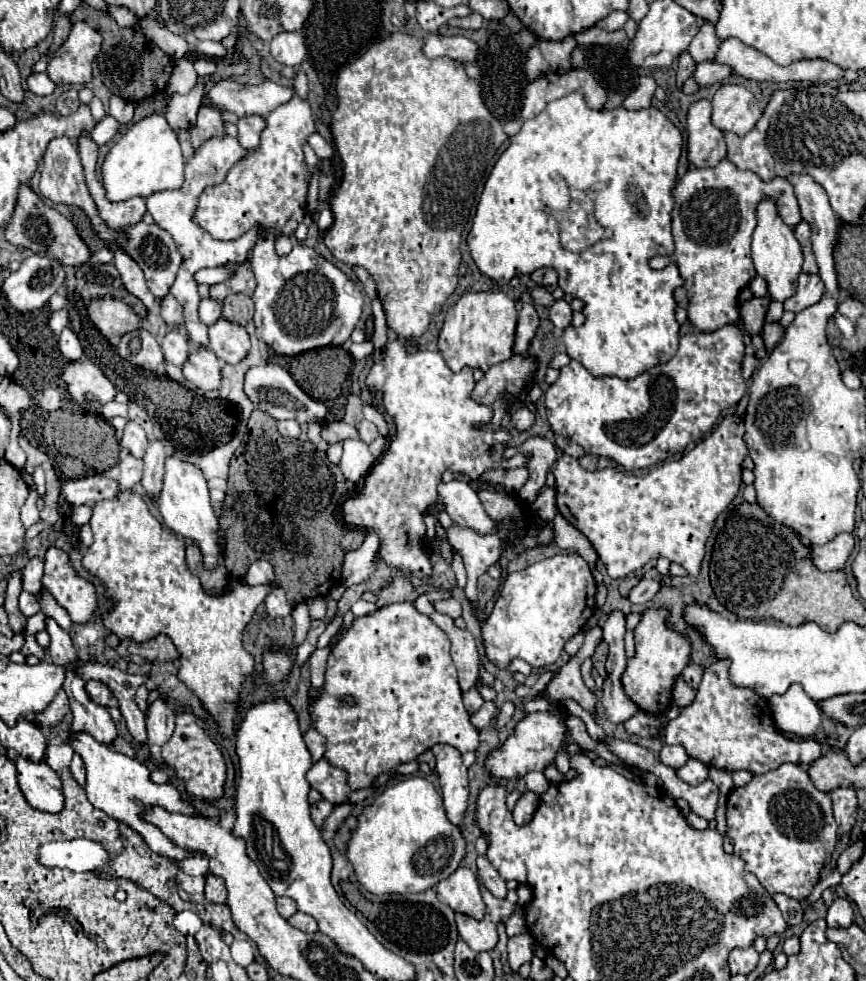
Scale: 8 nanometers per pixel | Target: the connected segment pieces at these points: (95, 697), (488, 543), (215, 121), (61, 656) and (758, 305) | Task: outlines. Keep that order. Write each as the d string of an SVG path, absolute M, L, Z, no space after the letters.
M86 682L86 692L92 698L92 702L100 704L100 706L118 706L118 700L114 698L114 694L110 692L110 688L102 682Z
M452 524L450 528L446 528L446 540L464 558L464 566L468 572L468 586L464 588L464 592L466 592L466 598L472 602L474 610L478 612L480 606L478 606L476 580L482 574L486 574L492 564L500 560L500 538L498 534L480 536L470 528Z
M200 108L196 124L190 128L190 136L194 148L198 148L202 140L208 140L212 136L224 136L224 122L220 112L214 108Z
M46 618L46 632L50 634L48 652L52 656L52 662L68 668L68 664L76 660L76 652L72 646L70 634L66 630L62 630L54 618Z
M764 296L764 298L746 300L740 306L740 316L742 316L742 322L744 322L744 330L746 332L750 332L750 334L760 334L762 332L764 322L766 322L764 318L766 318L768 304L770 304L770 298Z

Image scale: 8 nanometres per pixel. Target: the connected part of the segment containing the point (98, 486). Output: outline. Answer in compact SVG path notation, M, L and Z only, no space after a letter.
M104 474L86 476L80 480L58 480L58 488L64 500L70 502L72 506L78 506L78 504L92 506L98 500L114 498L118 494L118 484L106 478Z

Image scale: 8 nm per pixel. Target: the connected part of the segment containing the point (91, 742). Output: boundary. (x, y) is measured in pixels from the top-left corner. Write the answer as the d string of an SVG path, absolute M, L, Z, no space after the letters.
M70 732L70 746L74 748L76 754L82 756L84 760L84 768L86 768L86 796L90 800L90 804L102 812L106 812L110 818L130 826L132 830L136 830L144 842L150 846L152 852L156 854L162 854L166 858L172 858L172 860L184 860L188 856L202 856L200 852L186 852L182 848L178 848L176 844L172 844L158 828L154 828L152 824L146 824L140 820L140 812L158 804L158 806L164 806L168 812L186 812L186 814L196 814L194 808L184 802L180 798L180 792L170 786L170 784L152 784L148 780L148 766L138 762L136 758L128 758L116 750L112 750L110 746L106 744L100 744L96 742L88 732Z

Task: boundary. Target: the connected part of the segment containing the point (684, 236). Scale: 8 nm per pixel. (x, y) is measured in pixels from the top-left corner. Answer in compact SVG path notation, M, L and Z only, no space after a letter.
M728 158L720 160L714 168L690 168L674 188L676 208L672 212L672 236L676 242L676 252L672 260L676 260L680 274L684 276L688 290L688 318L690 322L702 332L714 332L726 324L738 320L738 292L740 288L748 286L750 280L756 276L751 258L752 232L756 228L756 204L764 196L774 196L778 200L780 216L786 220L788 226L796 226L802 216L794 196L794 188L786 178L774 178L770 182L760 180L750 170L738 170Z

